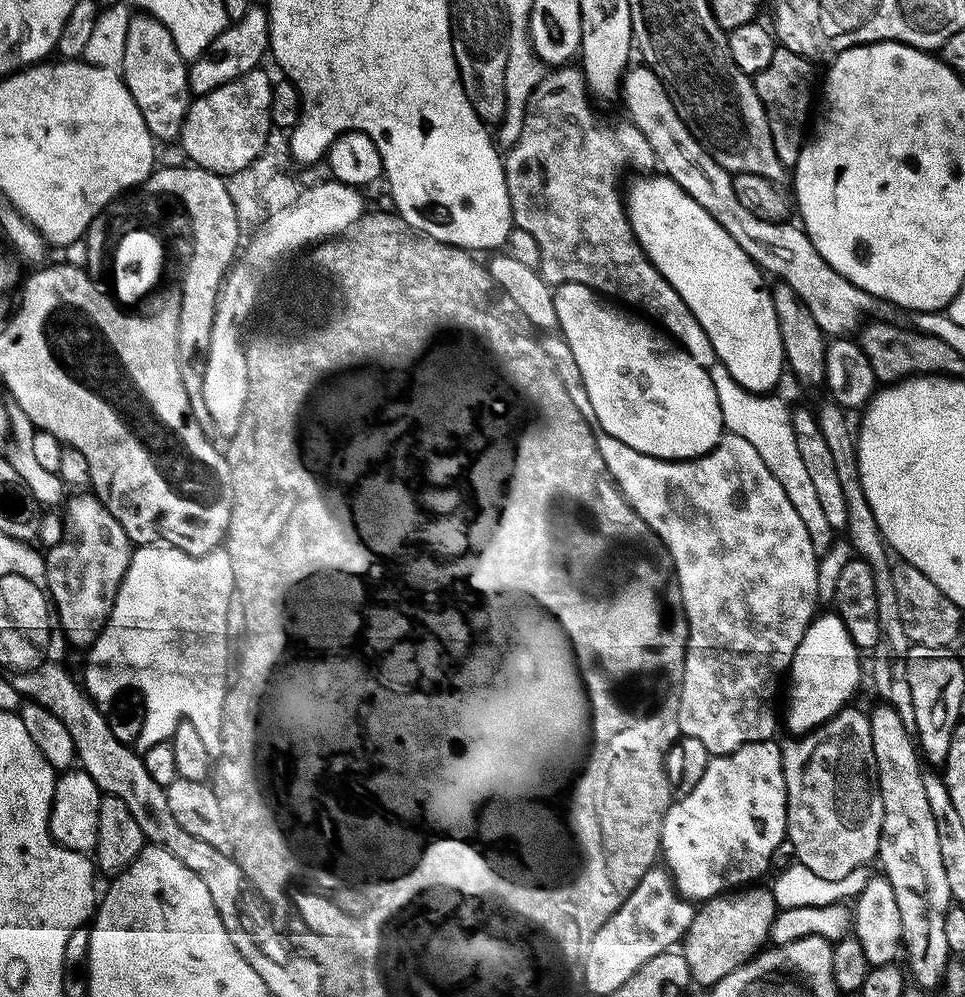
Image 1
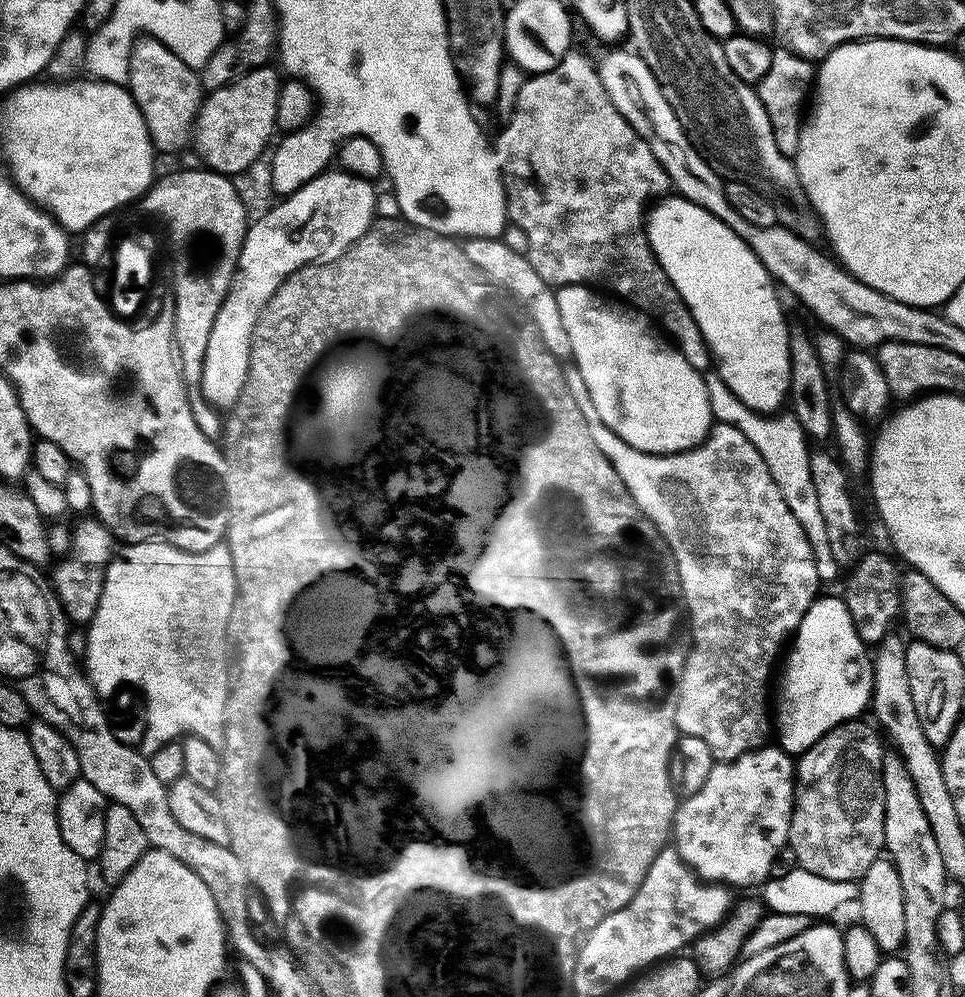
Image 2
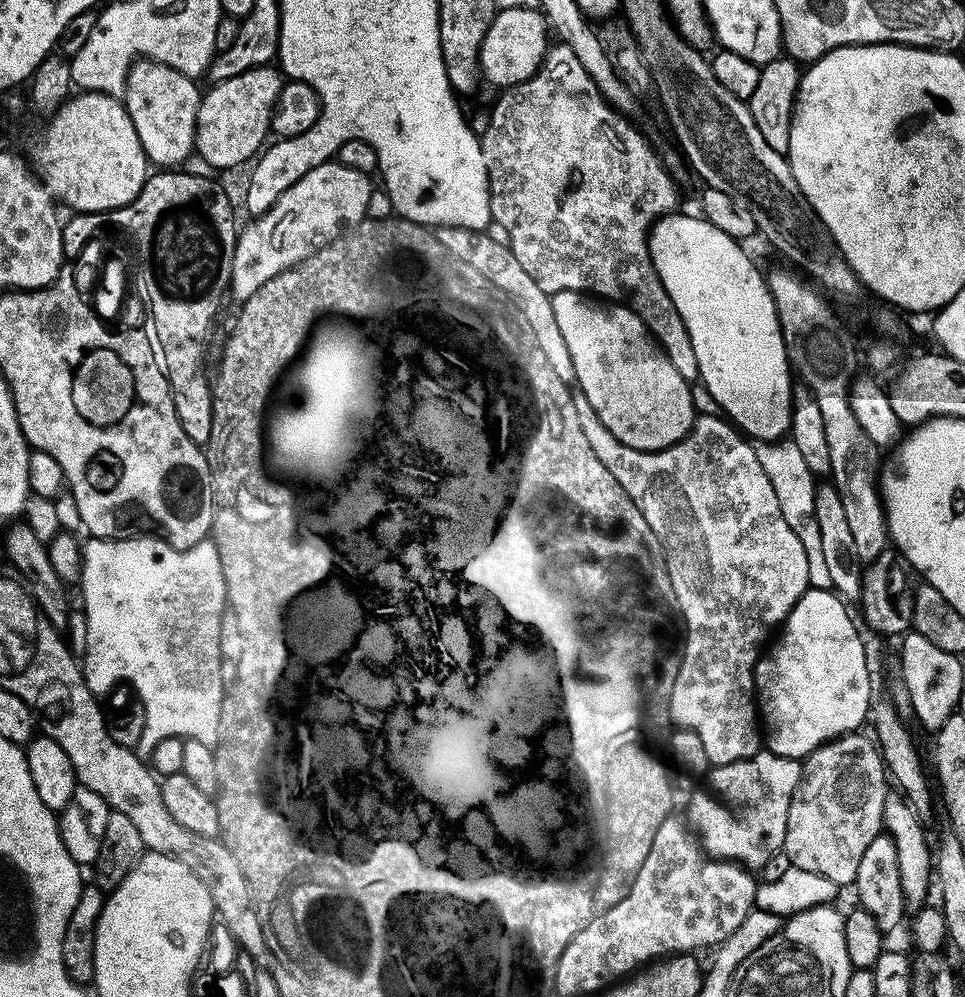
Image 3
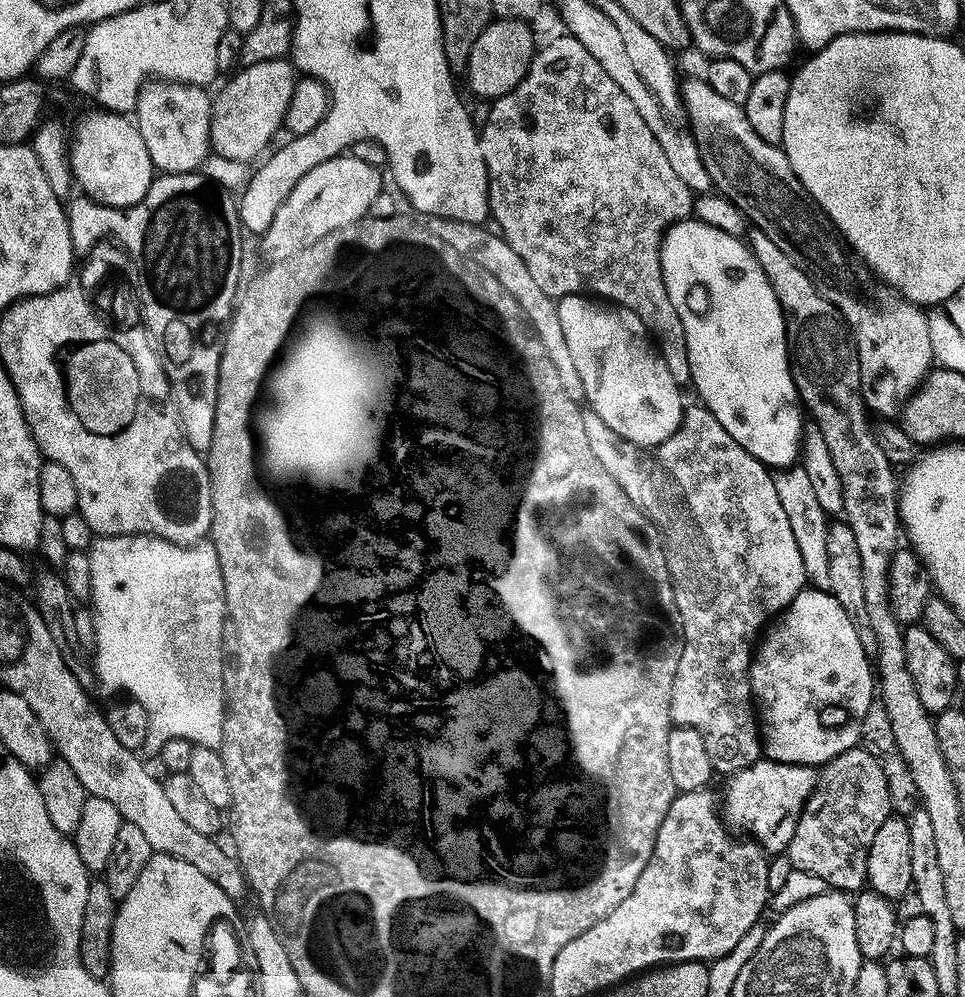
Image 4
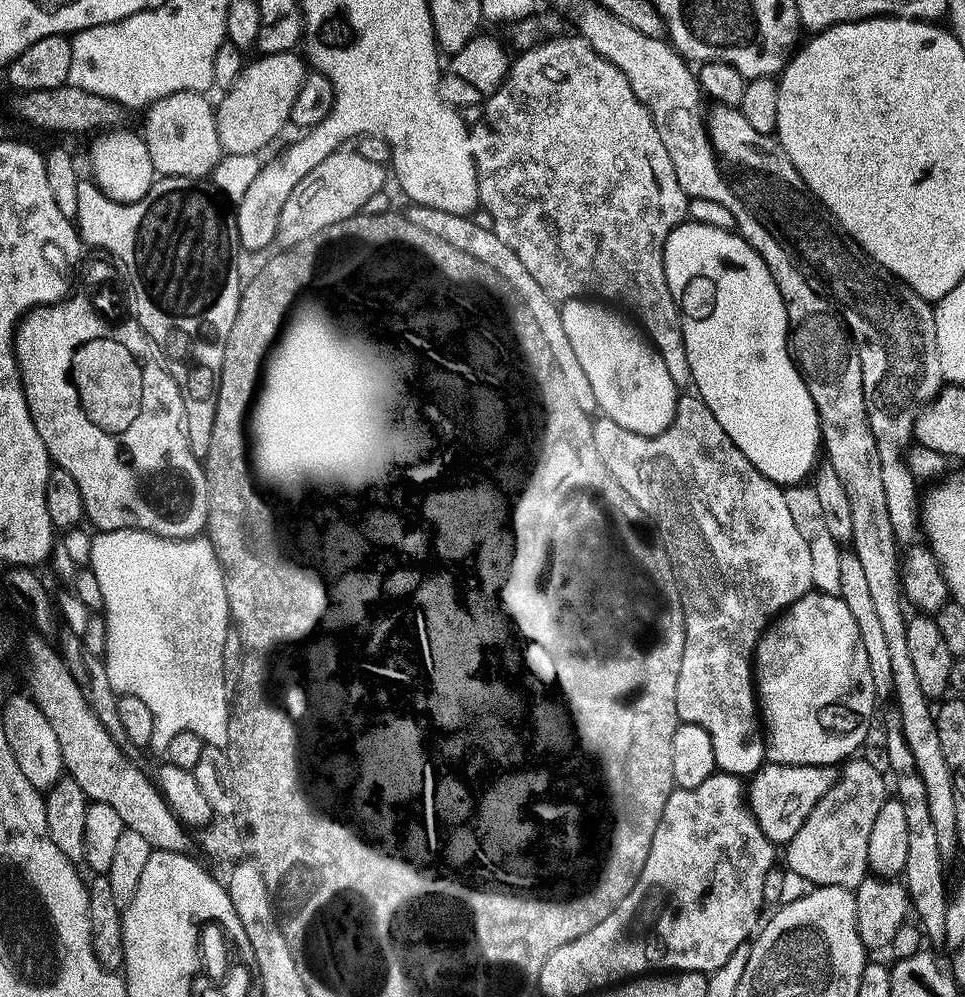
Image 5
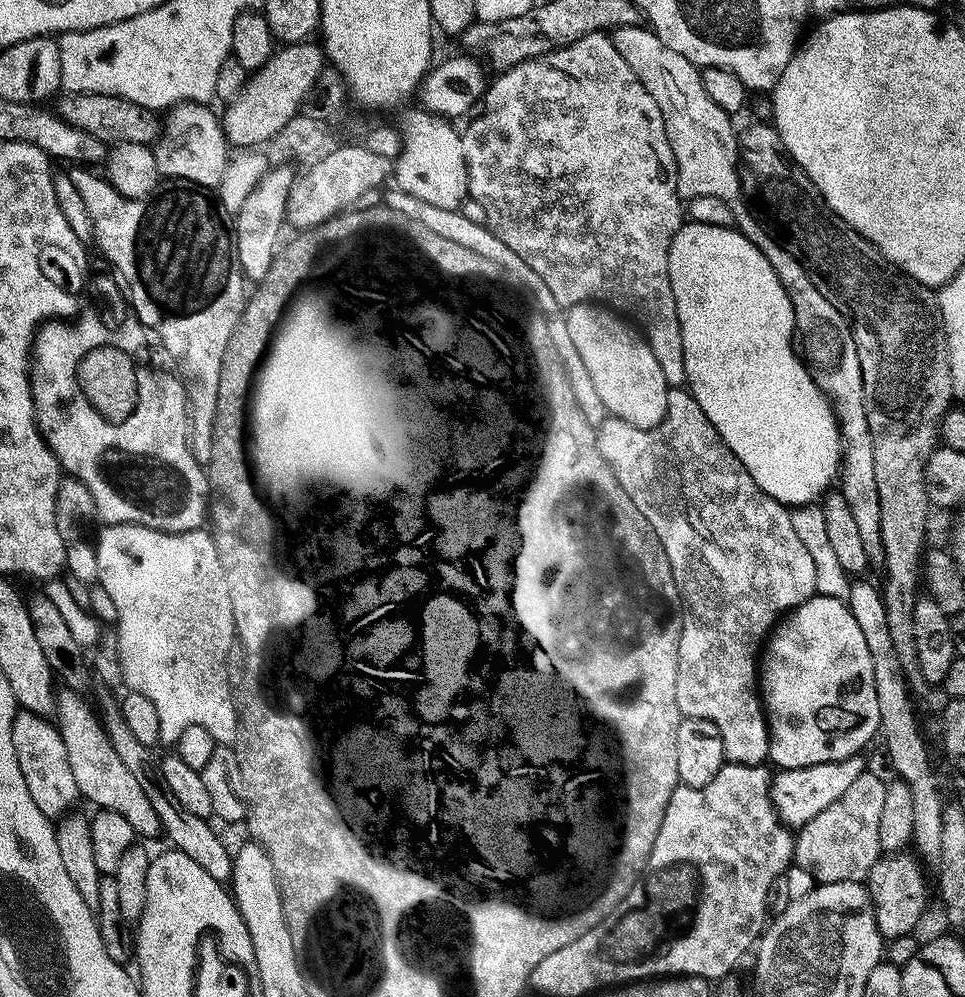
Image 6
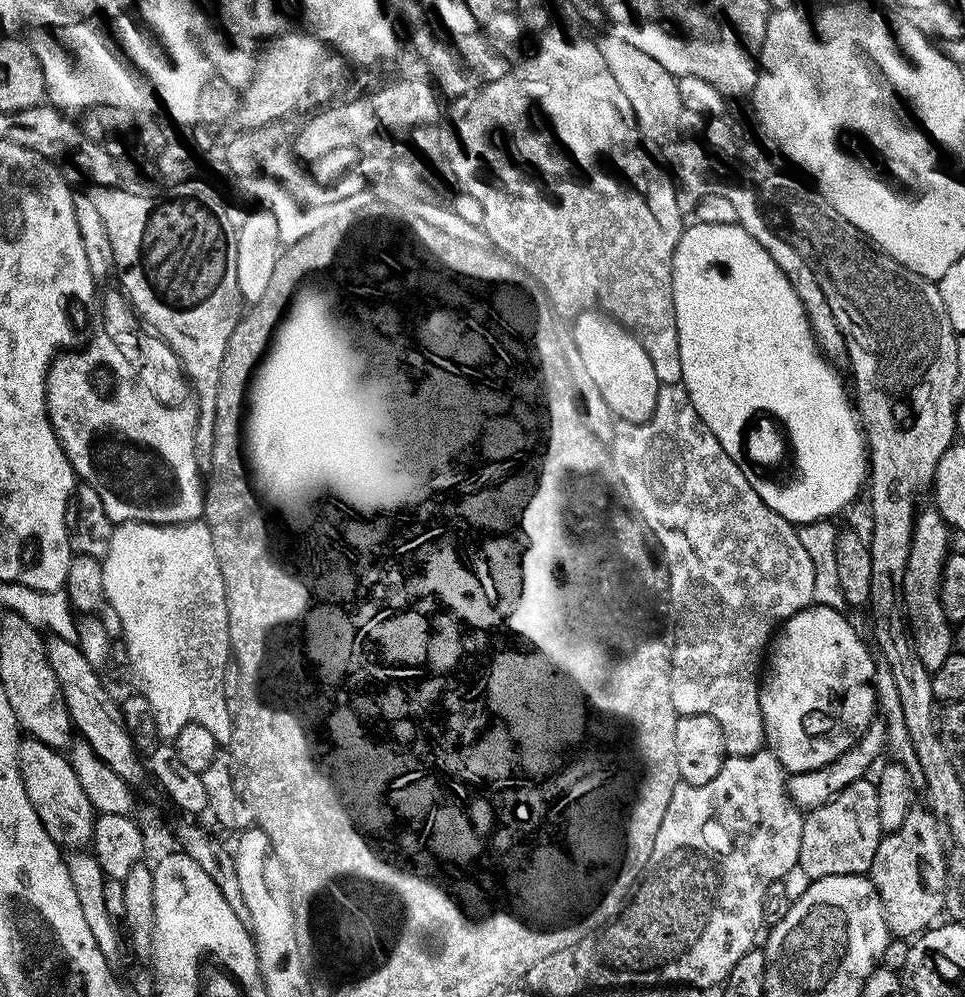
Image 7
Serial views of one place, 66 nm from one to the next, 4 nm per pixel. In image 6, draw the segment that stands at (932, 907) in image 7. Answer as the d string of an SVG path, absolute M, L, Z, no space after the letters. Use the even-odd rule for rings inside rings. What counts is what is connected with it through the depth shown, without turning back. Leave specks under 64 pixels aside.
M909 851L885 853L871 867L864 881L871 894L872 908L876 914L876 928L886 940L900 938L910 933L924 916L928 900L928 880L924 877L925 865Z

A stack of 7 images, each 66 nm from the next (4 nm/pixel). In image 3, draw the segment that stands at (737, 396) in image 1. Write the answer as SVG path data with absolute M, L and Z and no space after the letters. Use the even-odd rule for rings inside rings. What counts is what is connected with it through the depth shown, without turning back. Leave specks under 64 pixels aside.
M791 439L768 442L763 445L763 448L757 451L756 457L758 462L762 462L762 470L766 470L766 478L770 478L770 486L774 486L774 492L778 494L778 502L782 506L784 517L790 522L790 528L798 534L798 540L802 542L808 554L810 566L808 581L813 588L831 589L830 570L826 567L826 558L822 558L822 534L818 530L815 510L817 477L812 475L810 466L806 466L801 451Z

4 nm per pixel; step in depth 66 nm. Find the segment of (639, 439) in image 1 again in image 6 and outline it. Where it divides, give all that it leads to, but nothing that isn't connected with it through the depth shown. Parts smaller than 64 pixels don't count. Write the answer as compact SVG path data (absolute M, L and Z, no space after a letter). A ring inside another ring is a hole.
M592 302L571 305L564 320L606 412L639 428L653 428L663 422L670 386L647 339L631 323Z

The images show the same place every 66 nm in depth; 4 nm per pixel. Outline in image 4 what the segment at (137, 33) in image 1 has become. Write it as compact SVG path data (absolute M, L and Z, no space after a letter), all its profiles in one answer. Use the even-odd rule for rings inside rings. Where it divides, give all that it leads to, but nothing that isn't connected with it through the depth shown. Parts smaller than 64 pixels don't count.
M151 80L140 89L134 118L150 151L153 167L162 174L197 171L211 151L212 101L201 85Z

